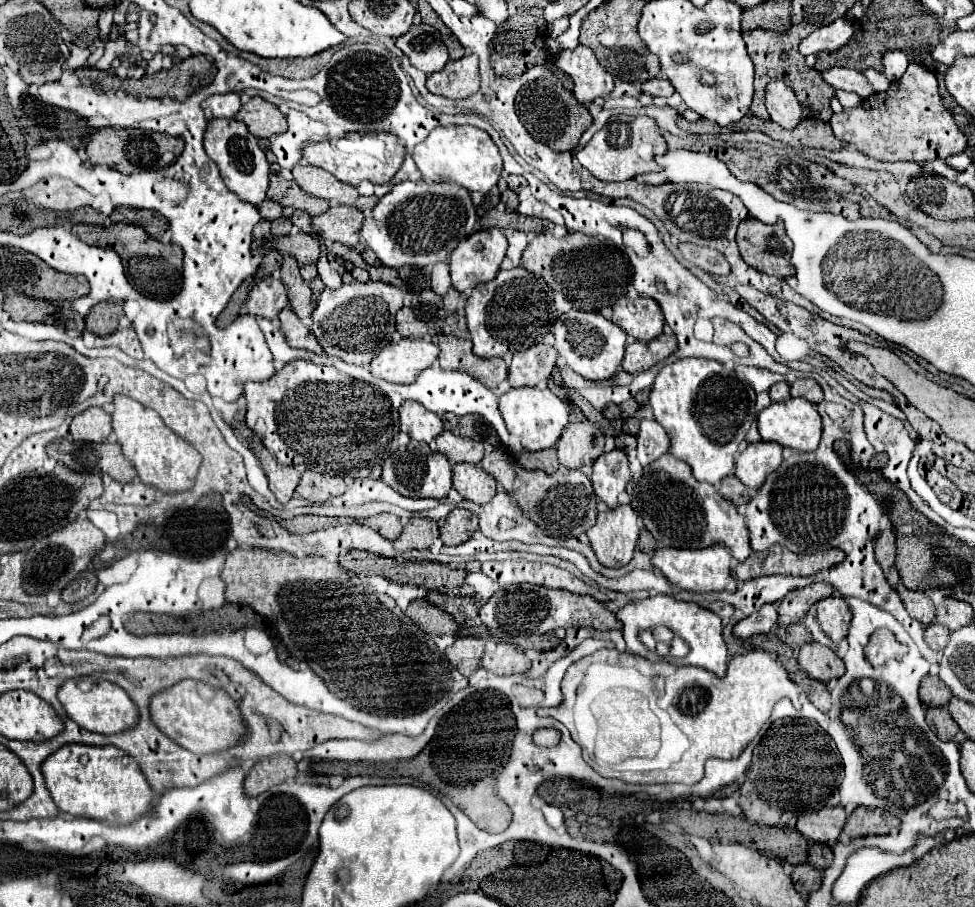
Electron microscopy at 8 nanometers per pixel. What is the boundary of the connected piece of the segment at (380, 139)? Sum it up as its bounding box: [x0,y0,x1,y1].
[303,133,405,187]

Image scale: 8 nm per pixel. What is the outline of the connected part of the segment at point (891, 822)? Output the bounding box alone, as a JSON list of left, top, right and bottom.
[845,807,900,839]

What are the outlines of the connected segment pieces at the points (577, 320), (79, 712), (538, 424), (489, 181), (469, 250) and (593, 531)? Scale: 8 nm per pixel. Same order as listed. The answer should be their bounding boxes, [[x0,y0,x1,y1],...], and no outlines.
[[553,309,627,381],[59,681,139,735],[499,387,569,451],[413,127,503,195],[451,229,507,293],[587,505,639,567]]

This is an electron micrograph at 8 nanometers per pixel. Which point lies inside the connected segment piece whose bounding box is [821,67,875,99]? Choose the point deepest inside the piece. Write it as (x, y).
(849, 79)

